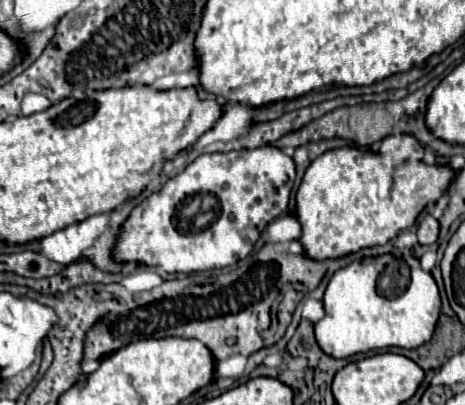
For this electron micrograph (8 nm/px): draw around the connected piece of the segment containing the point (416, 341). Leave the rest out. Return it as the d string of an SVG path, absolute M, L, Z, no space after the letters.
M386 256L366 262L350 262L334 272L324 292L326 316L316 322L316 342L332 358L348 358L360 352L380 348L418 348L432 338L434 326L440 316L440 294L430 272L424 272L414 256L406 258L410 266L410 282L400 300L388 300L378 294L376 278L382 274Z

